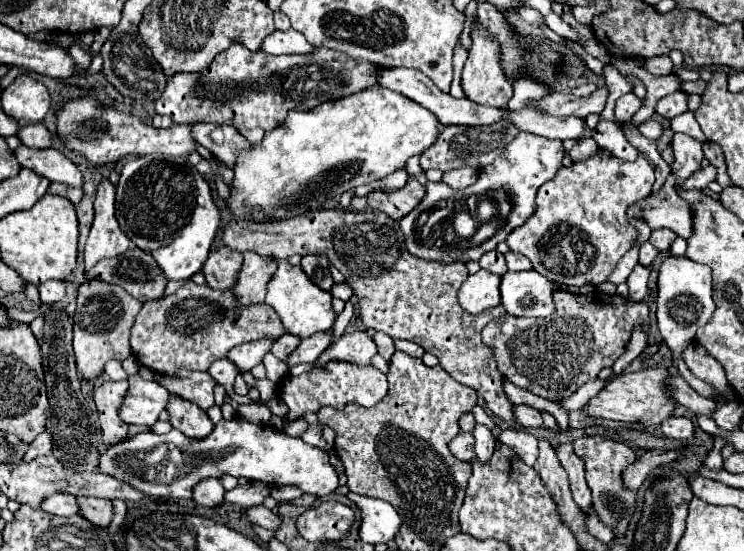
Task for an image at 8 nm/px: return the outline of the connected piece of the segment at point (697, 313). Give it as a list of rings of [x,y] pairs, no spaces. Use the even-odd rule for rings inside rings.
[[[670,255],[662,267],[660,267],[660,277],[658,277],[658,299],[656,299],[656,317],[658,317],[658,329],[662,339],[666,341],[666,345],[672,349],[672,359],[674,359],[674,367],[678,369],[678,373],[682,373],[682,377],[686,379],[686,383],[696,389],[700,395],[706,395],[710,399],[714,399],[712,391],[708,391],[708,385],[704,381],[698,381],[694,375],[688,375],[688,367],[682,361],[682,353],[684,349],[694,341],[696,331],[706,325],[716,309],[714,299],[712,299],[712,273],[708,265],[698,265],[696,261],[690,261],[688,257],[674,257]]]

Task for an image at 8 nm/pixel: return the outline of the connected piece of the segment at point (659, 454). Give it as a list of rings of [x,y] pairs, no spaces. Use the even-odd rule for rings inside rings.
[[[652,449],[652,451],[646,451],[644,455],[640,455],[630,467],[626,467],[622,471],[622,483],[626,489],[632,489],[636,491],[642,481],[646,479],[646,475],[658,467],[658,465],[664,465],[664,463],[672,463],[674,459],[678,459],[682,453],[676,453],[676,451],[658,451],[658,449]]]

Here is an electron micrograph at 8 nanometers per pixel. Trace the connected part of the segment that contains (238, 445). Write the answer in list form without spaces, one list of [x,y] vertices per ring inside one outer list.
[[[222,419],[214,425],[214,431],[200,441],[192,441],[176,429],[166,435],[156,435],[152,431],[138,433],[122,441],[122,445],[106,449],[96,469],[132,485],[146,497],[190,499],[192,487],[200,479],[222,477],[224,473],[268,485],[296,485],[316,497],[334,493],[338,487],[338,473],[322,449],[304,443],[300,437],[290,437],[284,431],[272,429],[270,425],[254,425],[246,419]]]

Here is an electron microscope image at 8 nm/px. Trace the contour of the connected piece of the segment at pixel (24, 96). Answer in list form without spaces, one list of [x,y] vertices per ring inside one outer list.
[[[18,75],[2,91],[2,111],[20,123],[40,123],[48,109],[48,89],[28,75]]]

